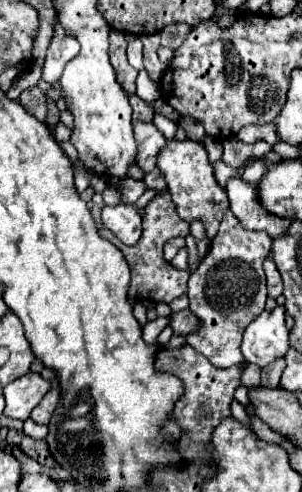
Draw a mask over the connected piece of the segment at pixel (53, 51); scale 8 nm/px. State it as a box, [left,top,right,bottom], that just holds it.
[42,21,78,85]

